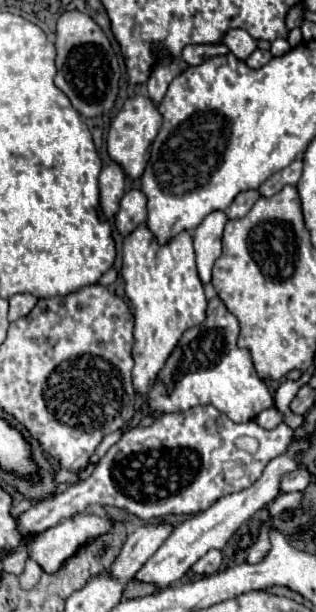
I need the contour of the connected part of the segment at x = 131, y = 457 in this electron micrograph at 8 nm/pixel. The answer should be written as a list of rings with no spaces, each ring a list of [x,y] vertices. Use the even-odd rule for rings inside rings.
[[[198,405],[192,407],[184,413],[170,413],[170,415],[160,415],[154,425],[150,427],[134,427],[128,429],[122,439],[108,449],[108,453],[98,461],[94,473],[78,483],[68,487],[64,493],[54,495],[54,499],[44,499],[42,503],[34,505],[26,513],[20,515],[20,531],[24,535],[38,535],[46,531],[52,525],[58,525],[60,521],[86,511],[92,505],[112,505],[120,507],[140,519],[152,519],[152,517],[166,517],[166,515],[194,515],[210,505],[214,505],[220,497],[242,491],[250,487],[264,471],[270,459],[278,457],[280,453],[286,451],[292,439],[292,429],[284,423],[280,423],[276,429],[266,431],[258,427],[254,421],[248,423],[234,423],[226,415],[222,415],[218,409],[212,405]],[[242,437],[252,437],[258,441],[258,451],[248,453],[238,445],[238,439]]]

